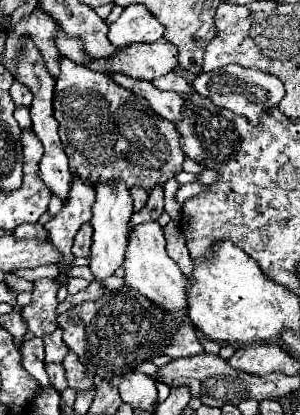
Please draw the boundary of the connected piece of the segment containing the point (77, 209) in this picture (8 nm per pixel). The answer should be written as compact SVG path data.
M75 178L71 196L63 204L63 210L45 224L45 230L49 232L49 240L53 242L53 246L63 256L61 262L57 264L59 276L55 278L55 282L59 282L59 284L65 282L65 278L67 278L67 274L71 270L71 262L75 258L73 252L71 252L71 246L73 246L75 234L81 228L81 224L91 220L93 200L95 200L95 188L85 184L83 180Z

